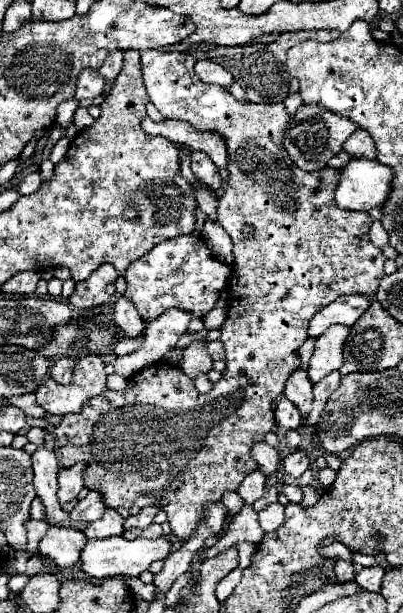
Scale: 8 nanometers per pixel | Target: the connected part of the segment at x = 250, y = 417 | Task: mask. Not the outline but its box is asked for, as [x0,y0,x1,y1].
[55,49,385,543]

